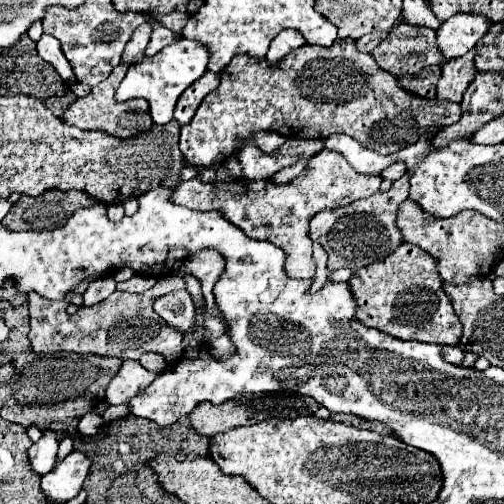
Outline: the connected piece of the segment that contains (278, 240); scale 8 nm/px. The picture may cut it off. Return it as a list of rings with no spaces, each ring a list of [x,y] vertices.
[[[323,150],[319,155],[311,157],[299,177],[295,177],[289,183],[275,183],[271,179],[261,181],[249,181],[249,179],[237,179],[237,181],[219,181],[219,183],[201,183],[199,179],[183,181],[175,191],[175,203],[185,205],[195,211],[219,211],[227,221],[231,221],[235,227],[245,231],[251,239],[271,241],[279,249],[285,251],[285,273],[291,279],[311,279],[315,275],[315,261],[311,257],[311,239],[309,239],[309,221],[315,213],[327,209],[327,207],[345,207],[351,205],[357,199],[365,199],[379,191],[381,177],[379,175],[361,175],[357,173],[346,159],[335,151]]]

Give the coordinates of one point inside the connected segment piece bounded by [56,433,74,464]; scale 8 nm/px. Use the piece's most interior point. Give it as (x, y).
(66, 445)

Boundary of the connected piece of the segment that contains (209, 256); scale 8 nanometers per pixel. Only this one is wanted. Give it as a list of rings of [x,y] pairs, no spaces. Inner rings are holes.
[[[205,249],[203,253],[195,253],[195,257],[189,257],[185,261],[185,273],[201,283],[207,309],[213,317],[219,319],[219,311],[215,309],[215,301],[213,301],[213,285],[223,273],[223,259],[219,257],[219,253],[211,253],[211,249]]]

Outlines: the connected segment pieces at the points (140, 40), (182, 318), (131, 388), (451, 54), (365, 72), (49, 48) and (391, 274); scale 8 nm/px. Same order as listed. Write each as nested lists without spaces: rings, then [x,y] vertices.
[[[139,25],[133,31],[133,35],[131,35],[131,39],[129,39],[129,43],[125,45],[125,51],[123,51],[123,61],[127,65],[133,65],[133,63],[139,63],[139,61],[145,59],[143,51],[145,51],[149,39],[151,39],[151,31],[153,31],[151,25]]]
[[[173,291],[163,297],[159,297],[153,305],[153,309],[165,319],[167,325],[177,329],[179,333],[187,335],[195,329],[195,305],[191,295],[183,291]]]
[[[123,361],[121,369],[105,389],[105,401],[109,405],[127,403],[131,397],[135,397],[135,393],[139,393],[139,389],[145,389],[153,377],[157,377],[157,373],[143,369],[137,361]]]
[[[457,13],[455,17],[441,23],[437,29],[437,49],[443,61],[457,59],[471,51],[475,43],[487,33],[489,21],[485,17],[475,17],[467,13]]]
[[[337,39],[329,49],[317,45],[303,45],[284,57],[277,67],[269,67],[267,61],[255,61],[253,57],[235,55],[231,63],[221,73],[221,83],[215,91],[211,91],[201,107],[197,109],[191,125],[181,129],[181,153],[185,161],[195,167],[219,167],[235,149],[237,141],[247,139],[257,131],[277,131],[283,137],[303,137],[303,139],[325,139],[335,133],[345,133],[359,143],[383,153],[393,155],[399,149],[413,145],[419,141],[427,129],[433,127],[449,127],[457,123],[461,117],[459,103],[423,99],[399,89],[397,77],[391,77],[371,61],[369,55],[359,53],[351,39]]]
[[[43,35],[41,41],[37,43],[37,53],[39,53],[39,57],[49,61],[57,69],[57,73],[63,77],[65,83],[71,83],[71,77],[73,77],[73,83],[77,83],[77,79],[73,75],[73,69],[71,69],[69,61],[63,57],[61,45],[59,45],[59,41],[55,37]]]
[[[403,243],[383,261],[357,269],[351,275],[349,285],[357,303],[355,317],[363,321],[363,325],[379,329],[391,337],[457,345],[461,325],[455,313],[451,313],[451,301],[447,301],[447,295],[441,291],[441,283],[443,279],[435,269],[435,261],[431,261],[421,249],[415,249],[415,245]]]

